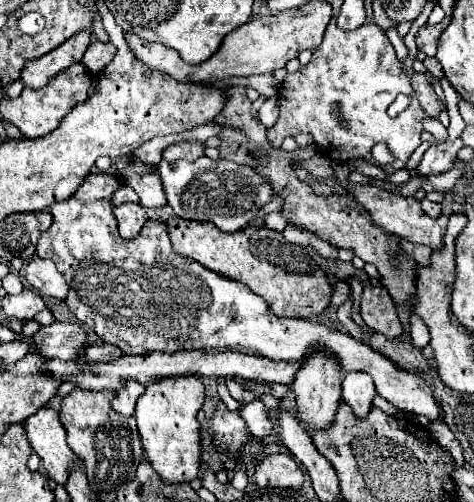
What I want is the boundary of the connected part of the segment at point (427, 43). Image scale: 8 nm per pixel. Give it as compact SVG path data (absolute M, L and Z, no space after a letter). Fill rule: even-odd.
M445 17L441 23L437 25L429 25L429 27L421 27L417 33L417 49L421 49L425 55L433 57L437 51L437 41L441 37L441 33L447 29L449 25L449 17Z

